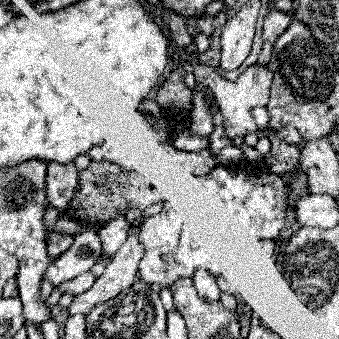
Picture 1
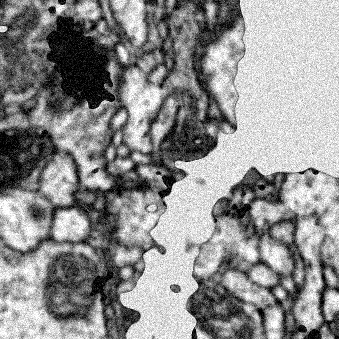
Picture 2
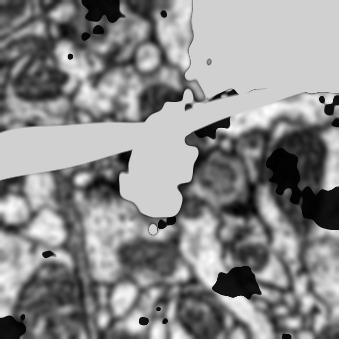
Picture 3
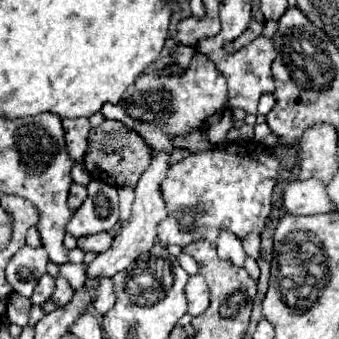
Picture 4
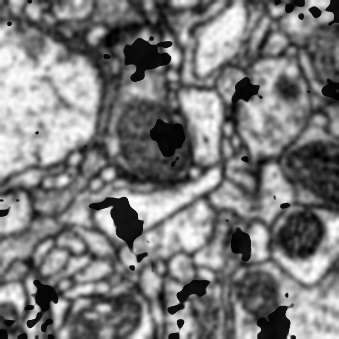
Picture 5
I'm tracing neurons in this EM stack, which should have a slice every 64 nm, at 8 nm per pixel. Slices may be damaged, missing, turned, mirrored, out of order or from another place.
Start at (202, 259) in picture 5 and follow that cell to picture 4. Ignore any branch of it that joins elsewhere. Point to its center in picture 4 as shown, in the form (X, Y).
(252, 242)

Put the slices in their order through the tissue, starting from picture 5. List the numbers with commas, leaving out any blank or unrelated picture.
5, 2, 1, 4, 3

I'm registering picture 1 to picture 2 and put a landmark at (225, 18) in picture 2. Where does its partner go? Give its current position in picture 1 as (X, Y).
(136, 8)

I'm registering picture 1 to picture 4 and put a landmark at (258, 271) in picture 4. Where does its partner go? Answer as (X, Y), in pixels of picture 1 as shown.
(240, 312)

